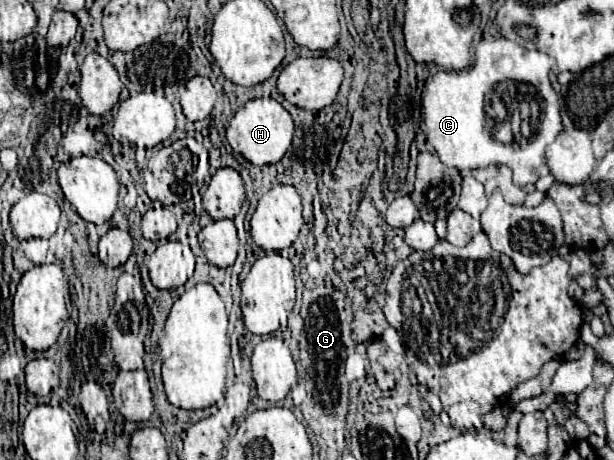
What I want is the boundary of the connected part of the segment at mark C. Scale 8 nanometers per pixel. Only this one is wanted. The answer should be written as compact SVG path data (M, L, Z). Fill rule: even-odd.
M505 37L493 39L493 41L481 41L477 45L477 57L472 67L461 71L439 71L433 77L427 79L425 87L423 87L423 121L427 127L427 139L429 143L435 147L439 159L447 165L447 167L455 167L459 171L471 171L477 167L487 167L487 165L497 165L503 163L507 167L511 167L513 171L513 183L517 187L523 187L527 183L535 183L539 177L547 175L549 169L545 165L543 159L543 151L549 143L553 143L553 139L559 135L559 131L563 129L561 125L561 115L559 115L559 97L551 87L549 81L549 71L551 71L553 59L537 49L527 49L521 47L519 43L513 43ZM501 81L517 81L517 83L525 83L529 89L529 115L525 117L529 121L531 117L531 105L533 105L533 135L521 143L501 143L493 139L491 129L487 127L487 119L485 119L485 95Z

